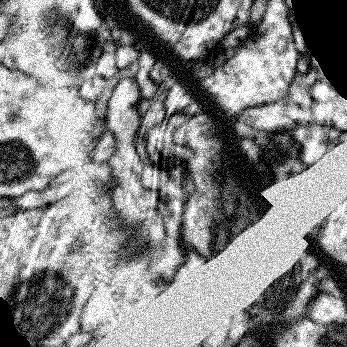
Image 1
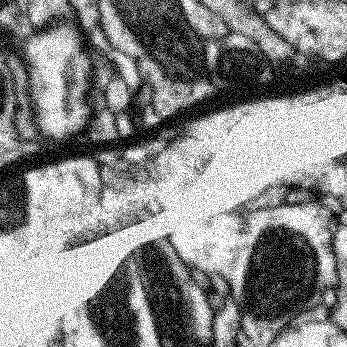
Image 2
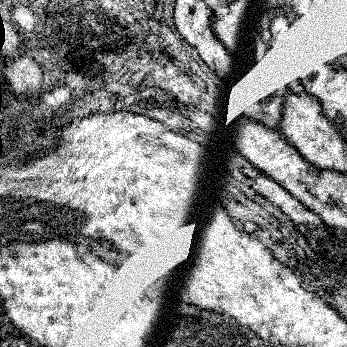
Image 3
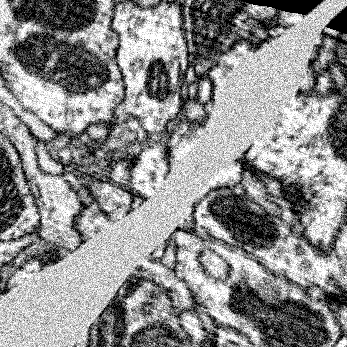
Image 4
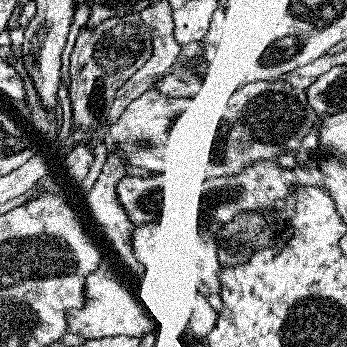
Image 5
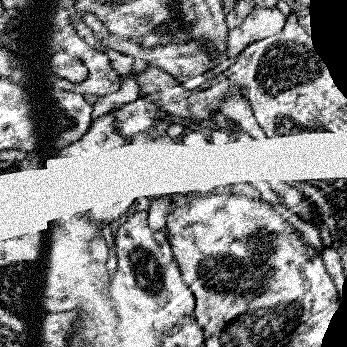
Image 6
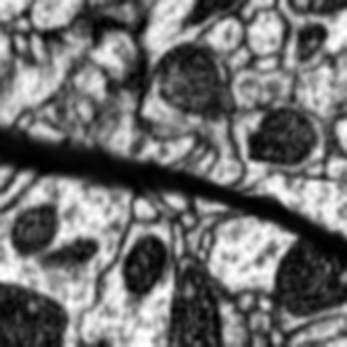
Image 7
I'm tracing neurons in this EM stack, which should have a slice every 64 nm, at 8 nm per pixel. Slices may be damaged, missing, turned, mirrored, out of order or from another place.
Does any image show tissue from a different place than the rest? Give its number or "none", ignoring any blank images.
3

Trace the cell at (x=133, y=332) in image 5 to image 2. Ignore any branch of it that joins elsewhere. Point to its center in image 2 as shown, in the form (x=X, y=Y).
(x=106, y=329)

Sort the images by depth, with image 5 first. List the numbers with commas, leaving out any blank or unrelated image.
5, 4, 6, 7, 1, 2

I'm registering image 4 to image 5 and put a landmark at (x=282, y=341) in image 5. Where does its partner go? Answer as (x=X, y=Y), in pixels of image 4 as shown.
(x=336, y=114)

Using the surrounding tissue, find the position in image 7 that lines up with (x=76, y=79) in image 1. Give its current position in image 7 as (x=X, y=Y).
(x=135, y=234)

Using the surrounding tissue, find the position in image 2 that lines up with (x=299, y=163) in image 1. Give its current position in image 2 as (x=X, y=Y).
(x=301, y=64)

